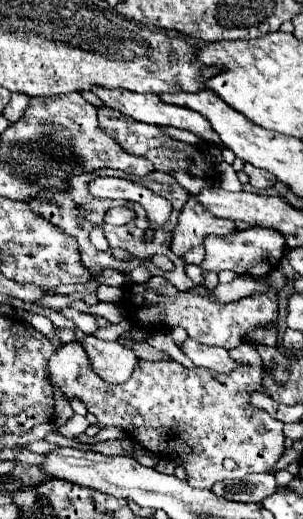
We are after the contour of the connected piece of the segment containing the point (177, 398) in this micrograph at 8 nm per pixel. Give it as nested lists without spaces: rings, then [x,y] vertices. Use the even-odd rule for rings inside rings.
[[[71,341],[57,349],[49,359],[49,377],[51,383],[61,387],[65,397],[77,397],[83,401],[89,413],[97,417],[101,429],[109,425],[123,427],[125,435],[135,439],[147,451],[159,457],[179,457],[187,471],[189,485],[211,489],[223,479],[273,471],[285,451],[283,423],[249,403],[249,397],[255,391],[265,393],[261,385],[263,361],[255,345],[243,343],[241,347],[231,349],[229,355],[241,363],[241,367],[231,373],[217,373],[203,367],[187,369],[175,359],[139,359],[131,379],[113,385],[95,373],[81,343]],[[225,457],[235,459],[243,469],[237,469],[235,473],[225,471]]]

